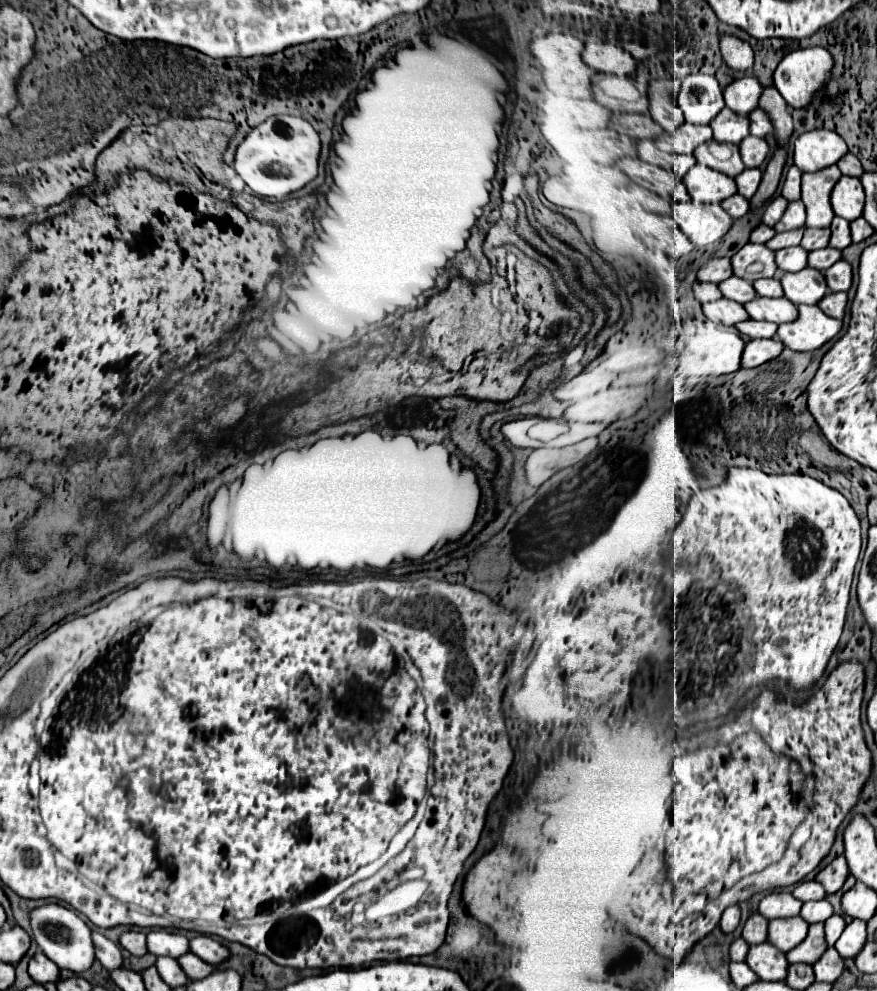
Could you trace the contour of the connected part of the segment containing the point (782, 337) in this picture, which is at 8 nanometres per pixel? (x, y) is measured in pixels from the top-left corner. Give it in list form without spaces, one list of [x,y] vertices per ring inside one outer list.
[[[800,304],[798,318],[788,324],[778,326],[778,340],[790,350],[808,352],[816,350],[828,340],[832,340],[842,328],[842,322],[824,314],[818,306]]]

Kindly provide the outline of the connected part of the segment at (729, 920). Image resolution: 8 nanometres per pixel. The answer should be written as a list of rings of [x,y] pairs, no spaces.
[[[728,906],[722,914],[722,920],[720,920],[720,928],[724,932],[732,932],[740,922],[740,908],[738,906]]]

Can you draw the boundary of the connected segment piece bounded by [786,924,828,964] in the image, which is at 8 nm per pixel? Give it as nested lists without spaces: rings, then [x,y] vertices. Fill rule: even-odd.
[[[810,924],[808,936],[796,948],[786,952],[786,958],[790,964],[796,964],[796,962],[812,964],[812,962],[816,962],[816,958],[820,958],[820,954],[824,954],[826,948],[828,946],[824,942],[824,926],[822,924]]]

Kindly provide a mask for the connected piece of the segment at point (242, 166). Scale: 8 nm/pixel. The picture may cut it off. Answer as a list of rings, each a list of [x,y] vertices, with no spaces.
[[[270,116],[258,124],[238,144],[232,168],[246,182],[256,196],[262,198],[286,198],[290,192],[304,188],[318,174],[320,138],[316,130],[302,118],[296,116]]]

